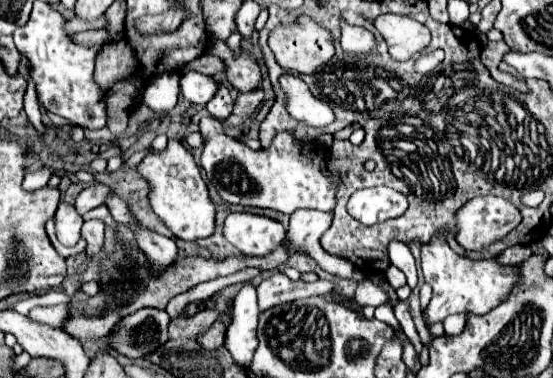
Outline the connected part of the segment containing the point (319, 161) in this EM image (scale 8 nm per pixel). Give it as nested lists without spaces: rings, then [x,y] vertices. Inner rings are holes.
[[[203,117],[199,123],[201,135],[207,139],[201,155],[201,167],[213,183],[223,201],[231,205],[249,205],[261,209],[275,209],[291,215],[295,209],[335,209],[335,193],[339,173],[327,165],[327,149],[315,141],[299,141],[291,133],[277,133],[267,149],[253,151],[245,143],[227,137],[223,127],[213,117]]]

